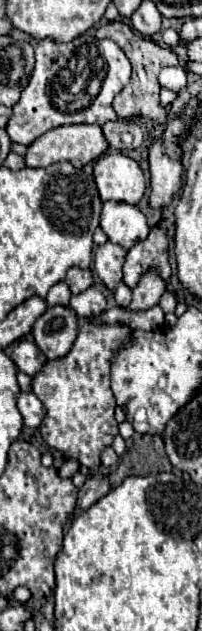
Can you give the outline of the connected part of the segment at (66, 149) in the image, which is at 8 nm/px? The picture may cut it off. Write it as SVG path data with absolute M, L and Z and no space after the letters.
M70 124L70 126L58 126L54 130L48 130L38 140L34 140L28 146L26 152L26 166L30 168L46 168L54 162L68 160L76 168L82 168L90 162L94 162L98 156L102 156L108 150L108 142L102 134L102 128L98 124Z

